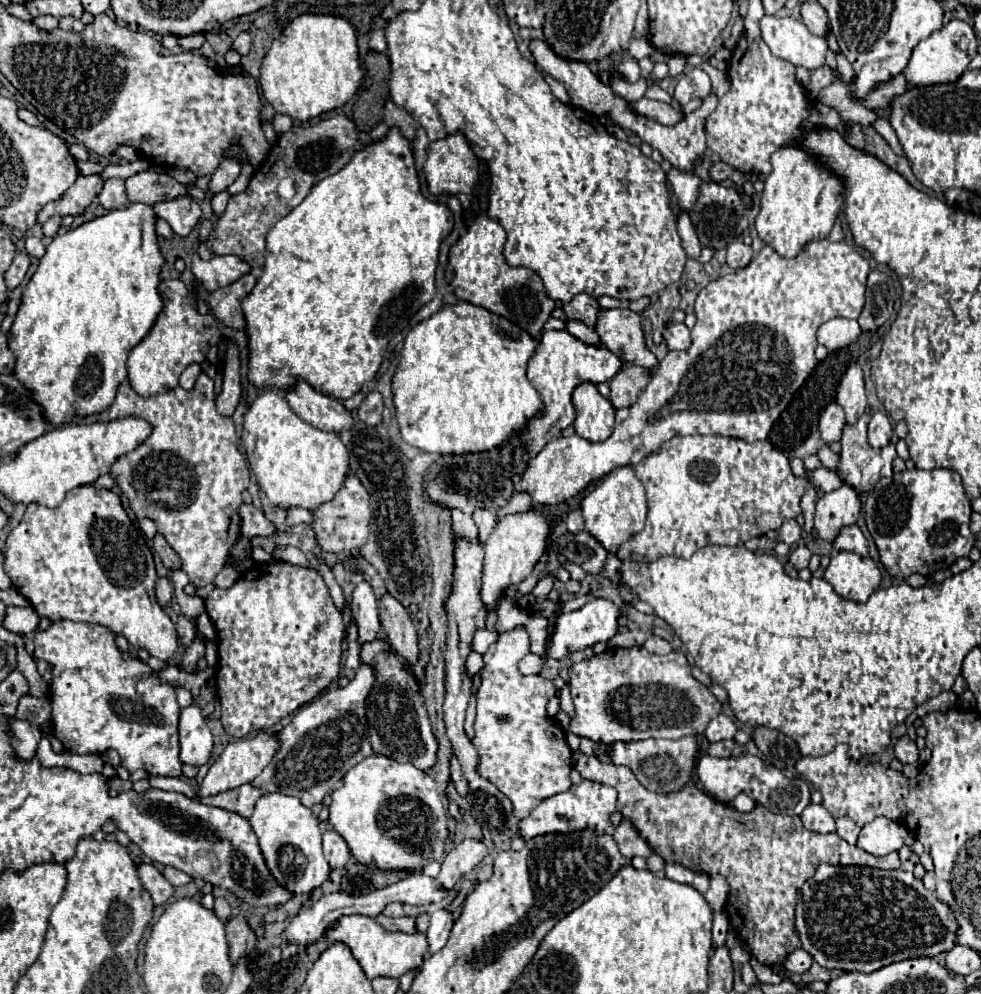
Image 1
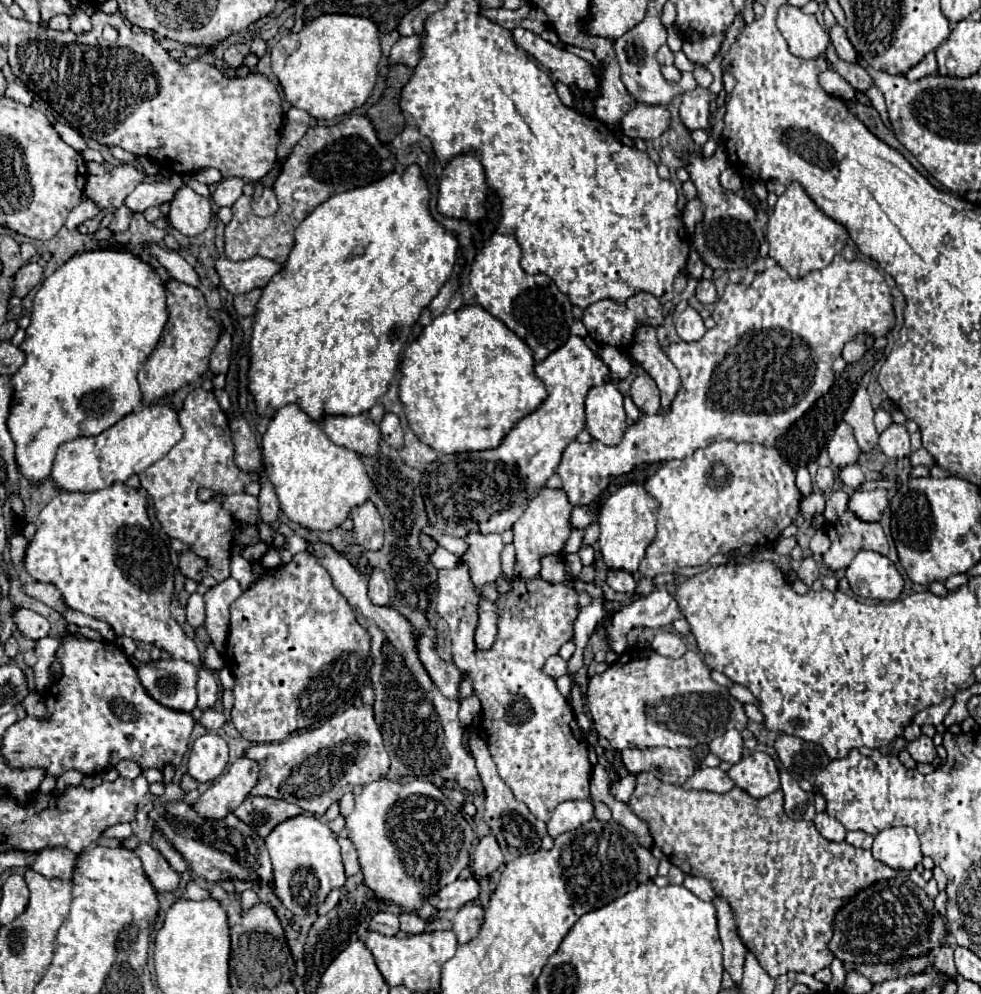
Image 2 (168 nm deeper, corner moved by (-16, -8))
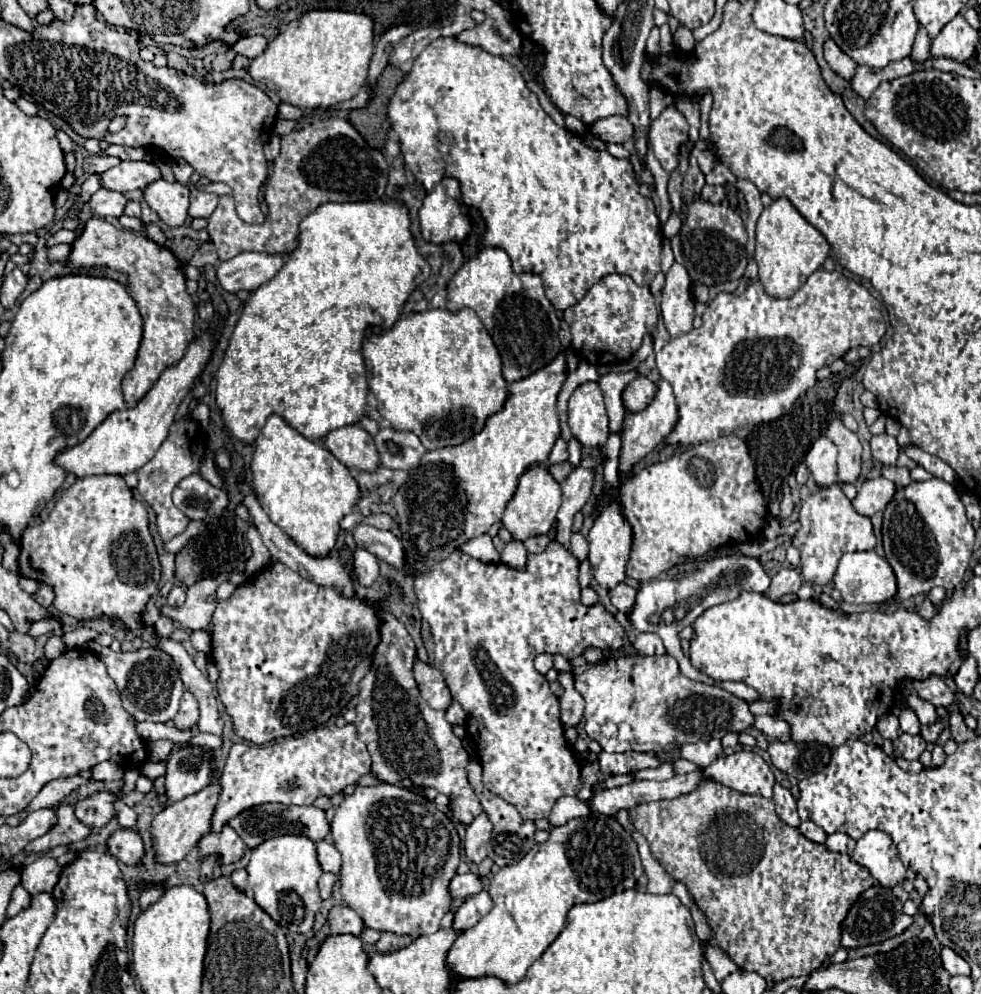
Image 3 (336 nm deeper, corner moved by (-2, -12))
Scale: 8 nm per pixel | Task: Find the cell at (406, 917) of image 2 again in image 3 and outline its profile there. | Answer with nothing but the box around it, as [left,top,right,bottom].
[376,933,412,953]

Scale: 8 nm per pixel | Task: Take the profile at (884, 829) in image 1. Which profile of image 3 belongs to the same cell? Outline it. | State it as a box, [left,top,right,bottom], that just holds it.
[852,831,906,887]

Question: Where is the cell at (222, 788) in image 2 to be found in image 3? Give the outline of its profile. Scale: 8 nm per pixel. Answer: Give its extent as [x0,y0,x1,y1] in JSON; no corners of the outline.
[152,783,222,863]

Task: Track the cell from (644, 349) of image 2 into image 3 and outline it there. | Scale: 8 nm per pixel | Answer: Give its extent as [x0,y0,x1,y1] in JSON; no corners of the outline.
[620,379,678,471]

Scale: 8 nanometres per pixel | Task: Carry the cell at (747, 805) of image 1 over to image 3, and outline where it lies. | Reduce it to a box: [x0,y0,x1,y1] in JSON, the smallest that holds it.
[702,751,774,797]

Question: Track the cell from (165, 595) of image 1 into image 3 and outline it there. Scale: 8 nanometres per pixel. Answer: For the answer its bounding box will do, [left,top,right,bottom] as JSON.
[154,615,174,637]

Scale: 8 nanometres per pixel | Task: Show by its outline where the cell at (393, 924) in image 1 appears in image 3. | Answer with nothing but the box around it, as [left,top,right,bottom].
[328,905,366,937]

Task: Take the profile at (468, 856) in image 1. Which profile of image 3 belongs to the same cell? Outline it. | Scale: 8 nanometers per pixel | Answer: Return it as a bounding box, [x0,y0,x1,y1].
[464,813,492,863]

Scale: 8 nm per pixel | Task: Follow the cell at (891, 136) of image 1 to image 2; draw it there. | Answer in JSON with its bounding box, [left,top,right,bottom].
[866,87,890,127]

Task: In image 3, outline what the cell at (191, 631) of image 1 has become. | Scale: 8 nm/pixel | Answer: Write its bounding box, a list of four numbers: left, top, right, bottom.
[168,585,186,607]

